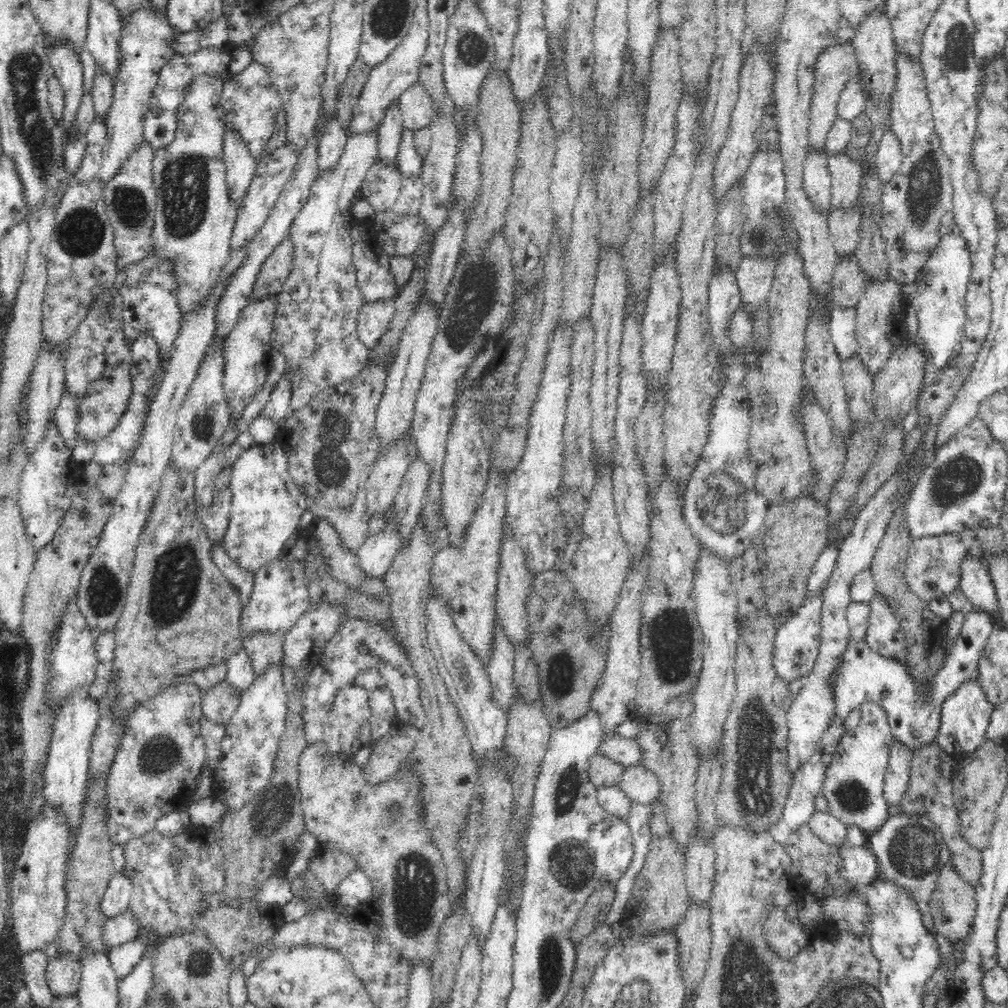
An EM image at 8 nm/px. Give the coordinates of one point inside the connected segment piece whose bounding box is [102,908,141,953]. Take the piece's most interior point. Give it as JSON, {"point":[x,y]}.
{"point":[123,927]}

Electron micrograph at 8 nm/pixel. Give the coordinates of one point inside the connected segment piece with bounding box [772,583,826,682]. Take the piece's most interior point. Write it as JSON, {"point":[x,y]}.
{"point":[796,645]}

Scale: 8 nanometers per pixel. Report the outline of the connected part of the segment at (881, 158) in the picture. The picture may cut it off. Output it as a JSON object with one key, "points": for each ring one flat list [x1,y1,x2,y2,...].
{"points":[[889,131,882,136,876,156,876,171,880,181,887,183,898,172,903,162,901,141,896,133]]}

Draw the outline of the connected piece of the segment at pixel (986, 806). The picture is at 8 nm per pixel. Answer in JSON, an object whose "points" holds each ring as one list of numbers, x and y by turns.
{"points":[[994,740,986,741,957,765,951,796,960,818,964,837,972,848,983,851,990,842,995,812,1007,784,1006,750]]}

